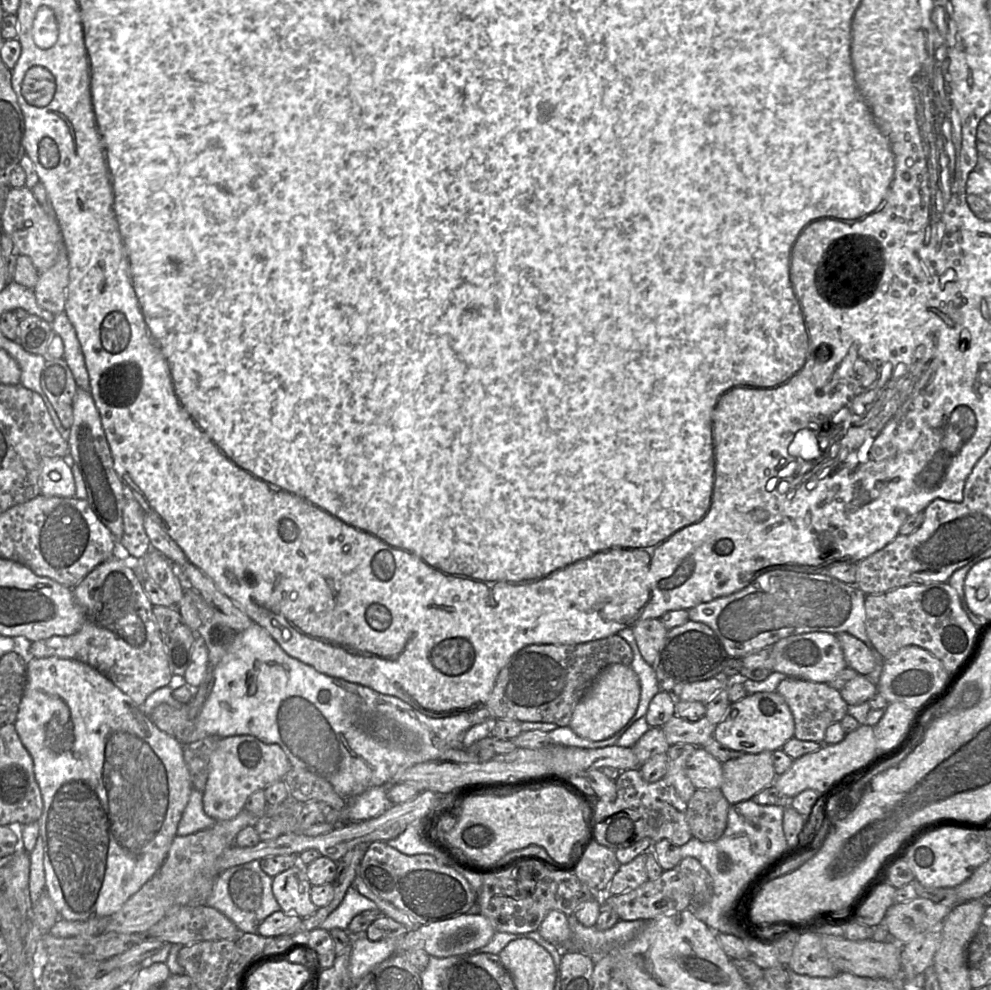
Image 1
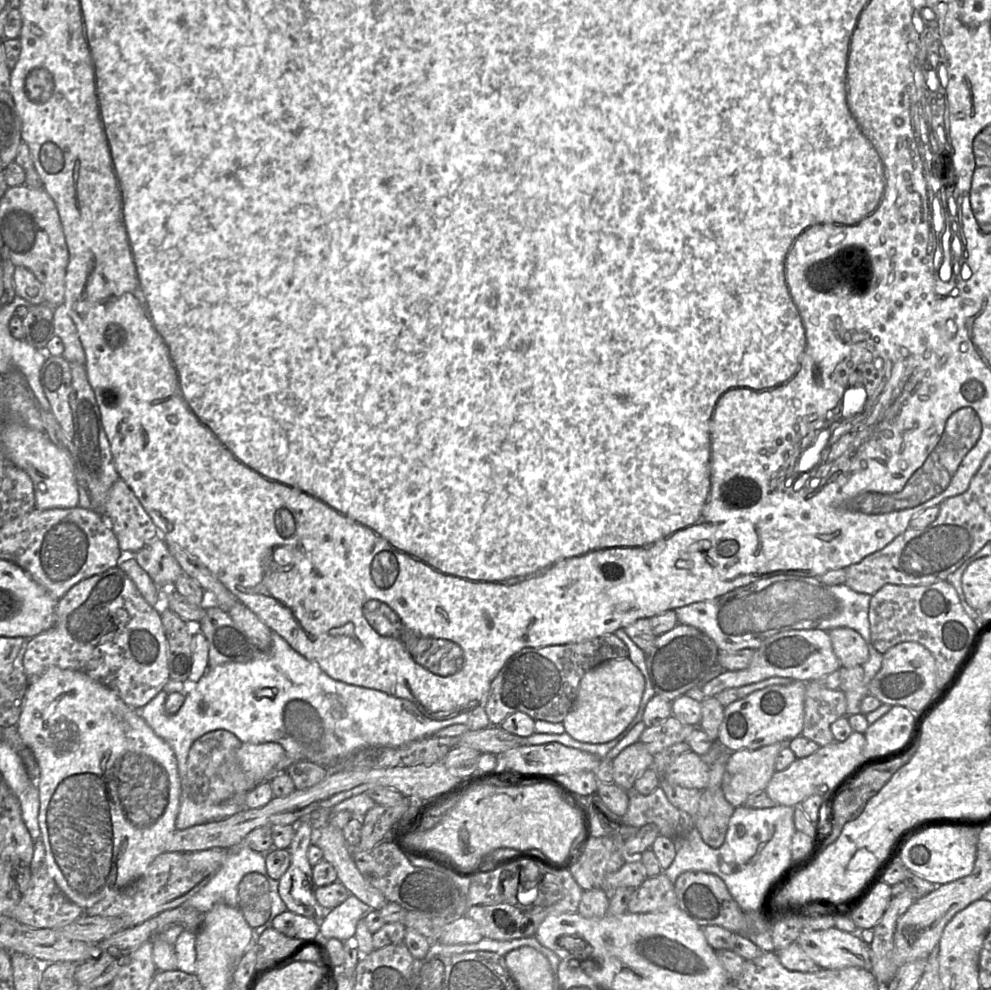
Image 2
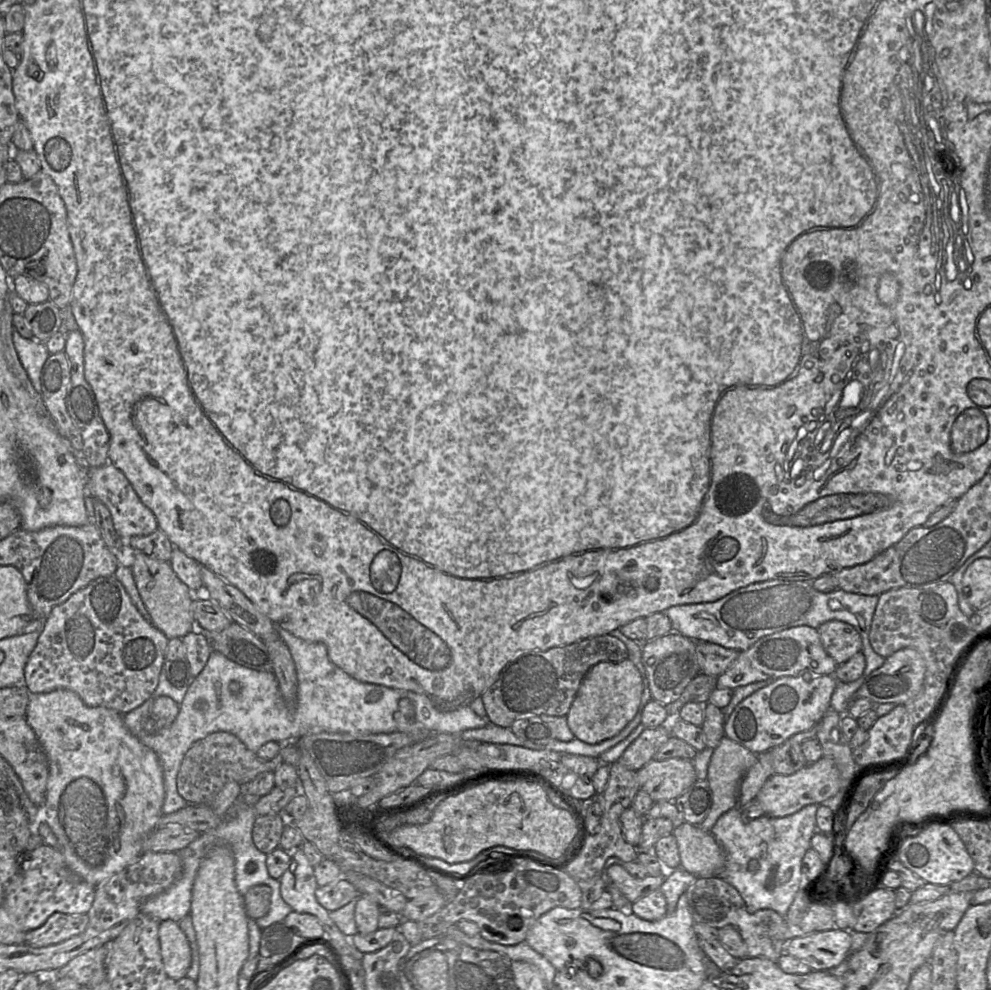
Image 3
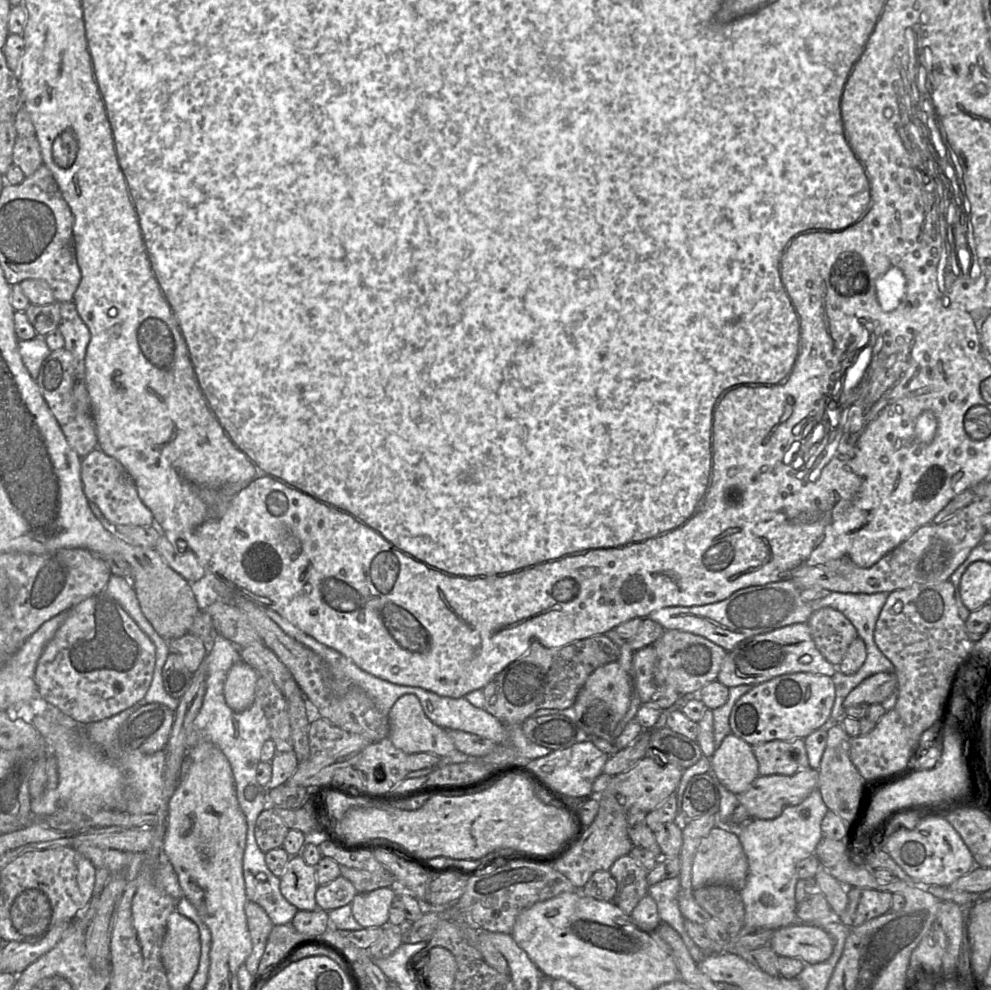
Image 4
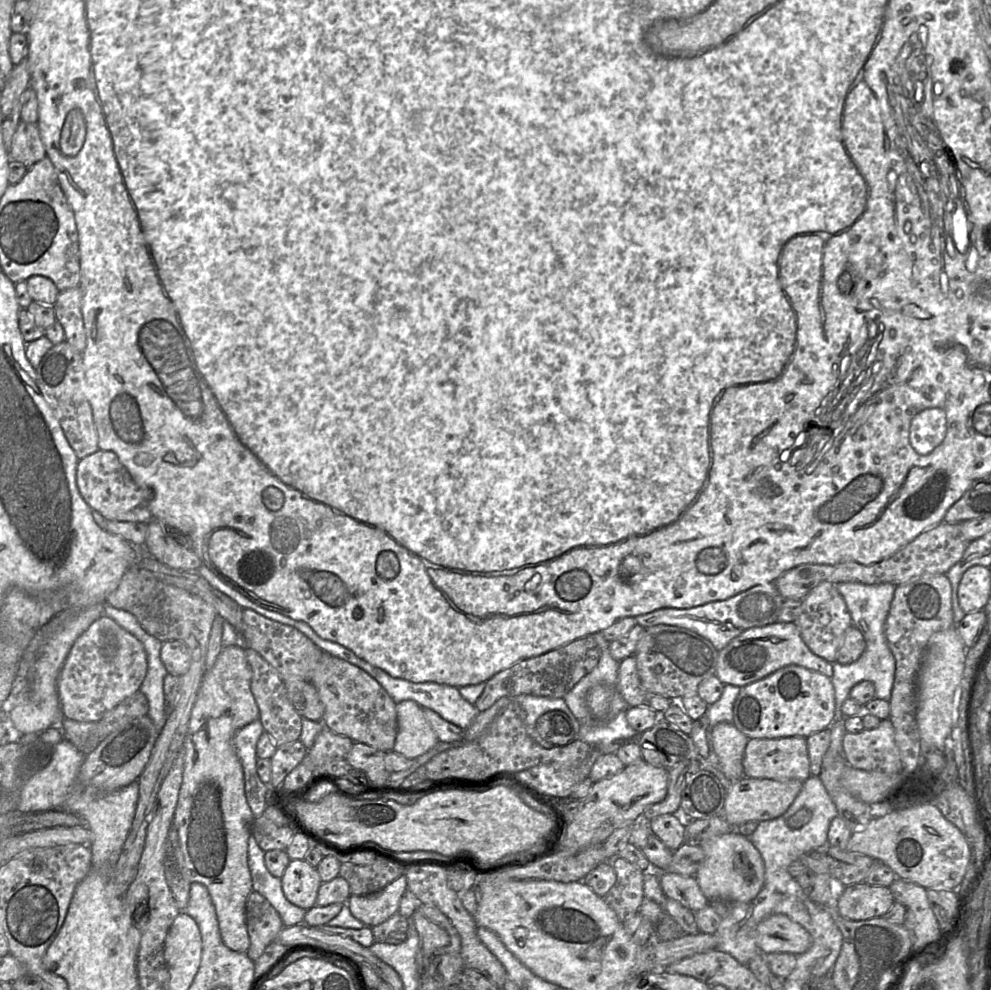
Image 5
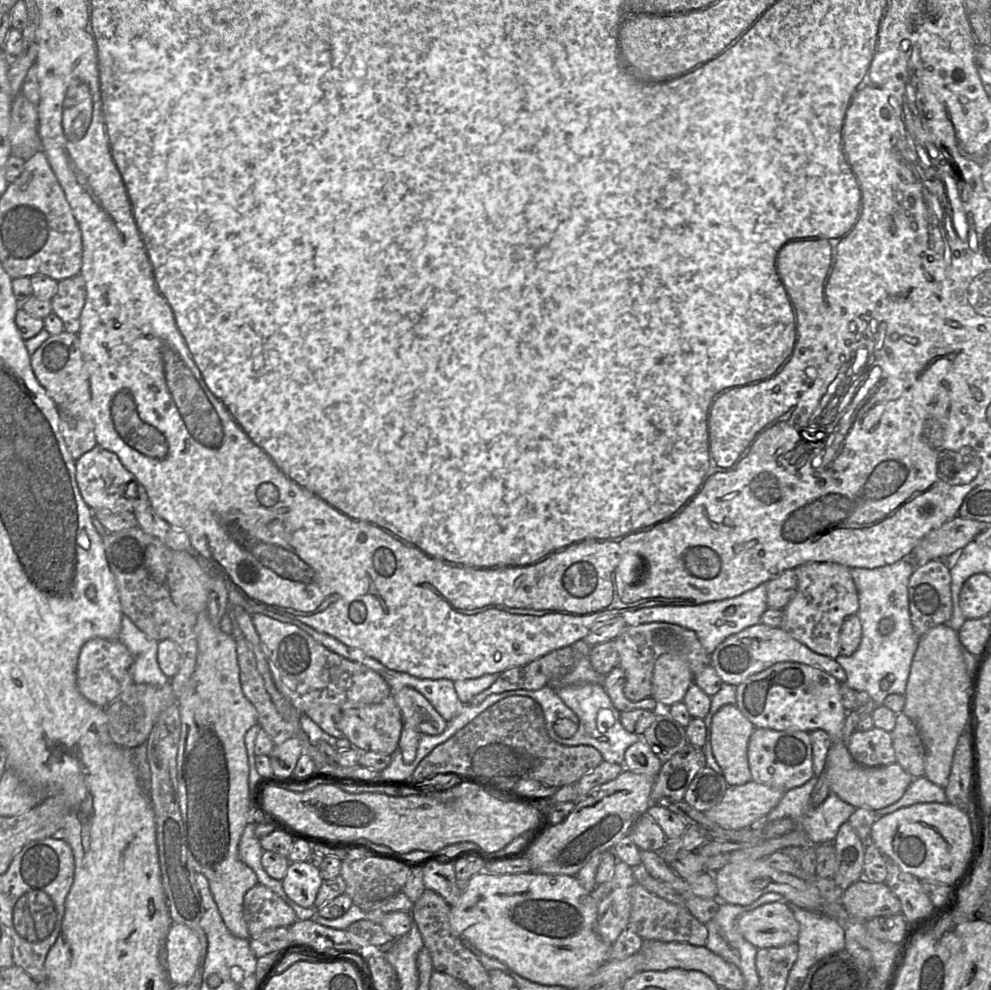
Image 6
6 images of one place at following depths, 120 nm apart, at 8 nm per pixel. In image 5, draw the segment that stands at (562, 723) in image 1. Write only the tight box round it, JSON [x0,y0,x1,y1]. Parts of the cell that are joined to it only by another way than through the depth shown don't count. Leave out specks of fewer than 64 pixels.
[475,637,601,712]

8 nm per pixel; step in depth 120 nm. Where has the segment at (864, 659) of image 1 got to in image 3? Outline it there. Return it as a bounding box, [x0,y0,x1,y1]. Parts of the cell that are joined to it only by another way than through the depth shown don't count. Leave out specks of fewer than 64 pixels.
[817,620,862,665]

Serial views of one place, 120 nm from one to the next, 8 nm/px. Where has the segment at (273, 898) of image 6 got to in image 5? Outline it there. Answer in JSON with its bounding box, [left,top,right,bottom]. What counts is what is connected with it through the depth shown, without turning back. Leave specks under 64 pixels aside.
[245,890,284,962]

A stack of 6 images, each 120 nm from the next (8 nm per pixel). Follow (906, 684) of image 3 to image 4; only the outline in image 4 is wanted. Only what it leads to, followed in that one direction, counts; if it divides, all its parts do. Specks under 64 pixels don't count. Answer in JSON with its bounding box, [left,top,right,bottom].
[843,672,897,715]

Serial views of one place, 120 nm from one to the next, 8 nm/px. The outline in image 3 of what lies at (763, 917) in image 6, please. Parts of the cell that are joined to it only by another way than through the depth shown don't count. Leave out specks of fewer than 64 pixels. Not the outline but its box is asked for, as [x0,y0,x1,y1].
[784,927,851,971]

